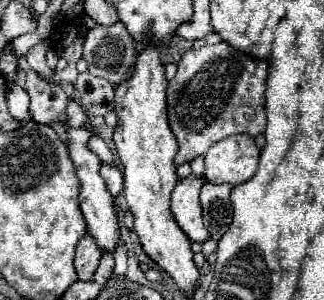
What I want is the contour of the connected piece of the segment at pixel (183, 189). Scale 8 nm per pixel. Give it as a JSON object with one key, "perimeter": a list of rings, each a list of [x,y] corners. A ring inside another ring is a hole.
{"perimeter":[[[190,174],[182,178],[176,188],[172,190],[172,214],[178,222],[178,226],[188,234],[194,242],[206,242],[208,230],[202,222],[202,206],[200,206],[200,188],[204,184],[202,176]]]}

